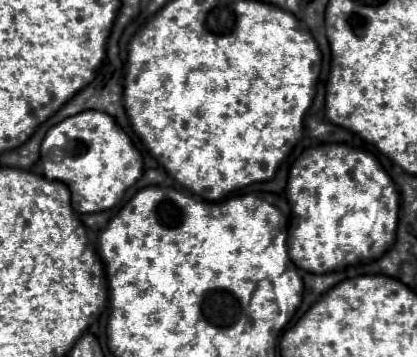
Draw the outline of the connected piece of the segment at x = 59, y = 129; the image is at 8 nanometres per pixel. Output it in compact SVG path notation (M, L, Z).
M82 111L54 125L42 141L40 159L42 159L44 177L50 181L60 181L68 185L72 193L72 207L76 213L82 213L82 215L98 213L98 211L106 211L114 207L122 199L124 191L130 185L134 185L142 175L142 157L138 149L134 147L130 137L120 129L120 125L116 125L116 121L112 121L108 113L100 113L100 111Z

